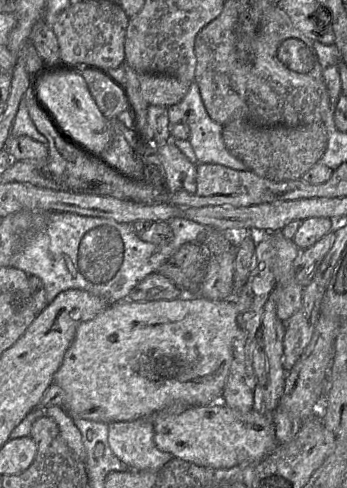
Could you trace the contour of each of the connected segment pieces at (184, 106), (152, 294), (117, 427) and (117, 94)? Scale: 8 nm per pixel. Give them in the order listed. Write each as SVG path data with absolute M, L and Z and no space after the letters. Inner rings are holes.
M195 81L190 84L185 97L178 104L175 104L168 108L168 117L171 126L175 126L176 123L185 121L189 125L189 140L173 140L170 133L170 141L172 141L173 144L176 145L179 150L185 155L185 157L193 164L213 163L220 164L234 170L248 170L242 161L233 156L227 150L222 137L223 126L212 120L208 115L201 99L199 86Z
M154 272L137 284L128 294L131 301L173 300L181 297L182 290L169 278Z
M150 418L108 424L108 441L113 453L125 464L139 471L159 472L174 456L160 450L154 442Z
M83 70L81 75L98 108L108 120L127 123L128 103L122 90L107 76L93 70Z

